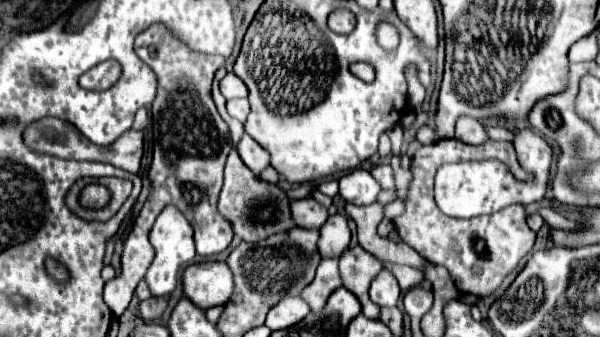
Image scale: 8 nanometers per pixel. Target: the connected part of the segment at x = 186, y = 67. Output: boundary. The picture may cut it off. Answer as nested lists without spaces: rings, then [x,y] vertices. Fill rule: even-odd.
[[[153,25],[137,35],[135,53],[155,71],[159,79],[157,99],[151,109],[155,143],[149,177],[153,191],[138,214],[131,235],[123,243],[121,275],[115,281],[107,281],[103,289],[103,301],[117,317],[127,309],[137,283],[143,279],[153,261],[153,247],[147,235],[165,205],[177,207],[193,225],[197,255],[221,253],[233,239],[229,221],[225,221],[217,211],[217,197],[223,185],[223,167],[233,147],[229,127],[217,113],[211,99],[211,83],[215,71],[225,65],[225,57],[193,57],[193,53],[179,39],[171,37],[171,33],[163,25]]]

